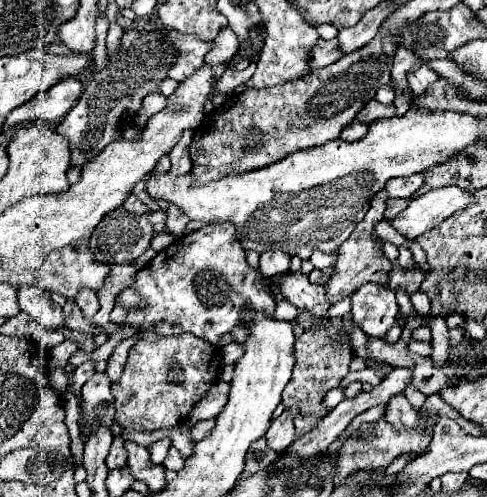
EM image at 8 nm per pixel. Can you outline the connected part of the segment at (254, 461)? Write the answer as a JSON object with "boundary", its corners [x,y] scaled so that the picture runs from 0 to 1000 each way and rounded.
{"boundary":[[[532,881],[532,885],[515,897],[515,905],[507,909],[503,946],[499,946],[495,962],[511,962],[511,958],[524,954],[528,946],[552,938],[565,922],[569,922],[569,909],[561,909],[561,905],[544,893],[544,881]]]}

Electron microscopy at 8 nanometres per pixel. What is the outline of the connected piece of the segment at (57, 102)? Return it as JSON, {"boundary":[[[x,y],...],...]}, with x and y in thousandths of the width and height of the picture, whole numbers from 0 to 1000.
{"boundary":[[[138,157],[133,165],[121,165],[117,173],[105,173],[88,189],[76,189],[47,213],[23,221],[23,229],[10,241],[6,262],[39,254],[60,241],[92,241],[109,245],[117,237],[129,237],[162,201],[166,193],[166,165],[162,157]]]}

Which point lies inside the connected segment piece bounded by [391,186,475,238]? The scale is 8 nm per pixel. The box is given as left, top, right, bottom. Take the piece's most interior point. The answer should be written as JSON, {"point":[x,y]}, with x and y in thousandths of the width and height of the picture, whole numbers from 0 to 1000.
{"point":[871,427]}

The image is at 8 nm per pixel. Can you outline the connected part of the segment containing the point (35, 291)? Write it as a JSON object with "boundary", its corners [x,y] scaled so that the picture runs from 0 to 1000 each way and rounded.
{"boundary":[[[47,575],[39,579],[39,616],[47,628],[68,636],[88,664],[125,664],[129,660],[129,628],[125,616],[101,600],[101,584],[80,575]]]}

